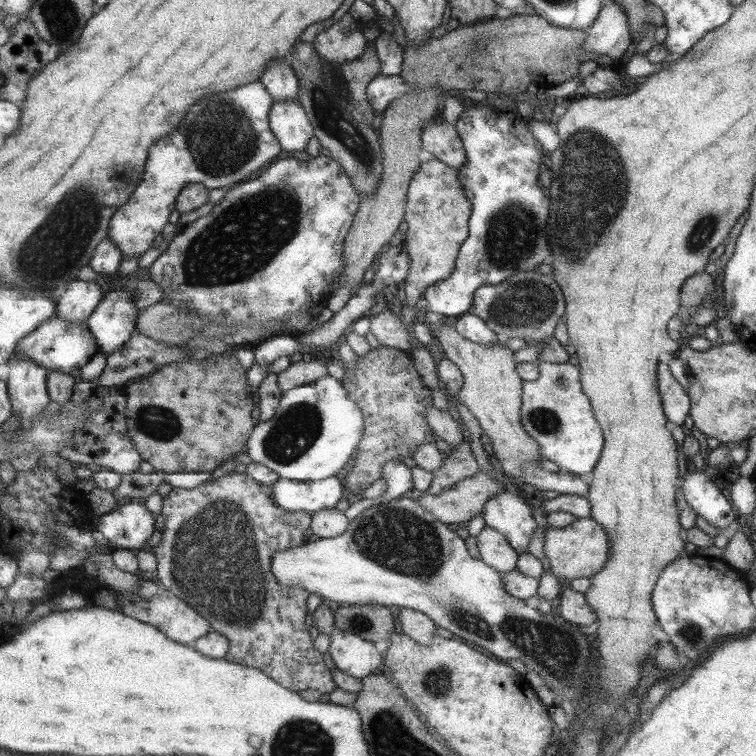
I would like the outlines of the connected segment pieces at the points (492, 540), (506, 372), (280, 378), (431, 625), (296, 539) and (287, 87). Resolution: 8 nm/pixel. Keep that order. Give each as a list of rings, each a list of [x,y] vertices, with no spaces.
[[[484,526],[475,536],[475,544],[483,563],[487,563],[499,573],[506,573],[515,568],[518,554],[514,552],[506,537],[495,529]]]
[[[451,323],[432,325],[439,347],[443,351],[443,358],[449,359],[462,376],[461,388],[448,396],[456,404],[465,407],[479,423],[485,436],[489,437],[503,474],[520,479],[521,464],[539,465],[539,445],[527,435],[520,421],[523,380],[515,371],[517,364],[513,360],[513,352],[508,350],[503,342],[490,346],[474,344],[459,334]]]
[[[300,361],[298,363],[290,363],[290,365],[281,372],[276,374],[276,382],[279,390],[283,392],[295,387],[309,384],[327,375],[325,365],[318,361]]]
[[[403,607],[399,608],[397,622],[402,634],[420,645],[429,645],[431,637],[439,632],[436,624],[428,616]]]
[[[234,472],[219,477],[218,479],[209,478],[191,490],[172,487],[167,496],[162,498],[160,514],[164,518],[163,530],[160,531],[161,541],[157,546],[151,549],[152,554],[156,558],[154,581],[164,589],[174,593],[176,597],[179,597],[179,600],[185,601],[195,612],[199,613],[199,616],[205,617],[206,620],[210,622],[211,631],[225,636],[229,642],[225,660],[233,664],[243,664],[243,666],[257,668],[280,685],[289,688],[291,692],[299,693],[301,690],[311,688],[311,690],[318,690],[321,694],[328,694],[332,690],[335,690],[334,680],[331,674],[329,674],[327,666],[323,664],[321,654],[313,648],[311,636],[307,634],[307,628],[305,628],[305,624],[303,624],[303,622],[305,622],[305,600],[307,600],[307,596],[309,596],[307,589],[301,589],[301,587],[283,587],[275,581],[275,576],[271,573],[271,557],[274,556],[274,553],[289,551],[291,548],[296,548],[295,546],[301,546],[301,544],[307,544],[307,542],[309,542],[309,540],[303,536],[303,530],[309,528],[311,515],[308,512],[289,512],[277,507],[274,500],[271,499],[270,486],[259,484],[258,481],[247,475],[247,473],[236,474]]]
[[[282,58],[281,61],[275,59],[266,64],[261,75],[261,83],[274,101],[287,102],[297,98],[299,82],[294,71]]]

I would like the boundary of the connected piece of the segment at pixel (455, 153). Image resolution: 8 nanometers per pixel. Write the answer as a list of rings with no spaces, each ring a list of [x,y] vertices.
[[[437,119],[428,123],[420,132],[420,144],[445,165],[458,170],[466,163],[466,152],[455,127]]]

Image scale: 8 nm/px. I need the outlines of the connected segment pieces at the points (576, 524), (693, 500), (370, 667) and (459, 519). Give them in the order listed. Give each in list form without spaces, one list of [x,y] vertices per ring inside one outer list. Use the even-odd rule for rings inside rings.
[[[591,517],[575,519],[565,528],[553,528],[545,526],[543,530],[544,554],[549,562],[549,570],[565,584],[575,578],[587,578],[599,572],[610,556],[609,539],[607,532],[599,523],[595,523]]]
[[[687,470],[680,480],[679,492],[683,500],[711,526],[725,527],[737,516],[732,504],[719,488],[715,490],[715,484],[707,474],[703,474],[703,470]]]
[[[340,631],[329,635],[329,652],[335,668],[349,676],[362,679],[373,674],[381,666],[373,642],[363,640],[349,632]]]
[[[478,471],[469,478],[459,480],[453,487],[431,495],[427,491],[416,499],[421,508],[425,508],[443,524],[465,525],[475,515],[481,514],[487,499],[499,493],[501,485],[487,474]]]

